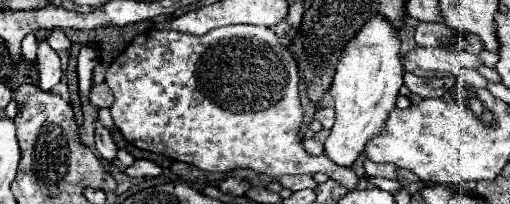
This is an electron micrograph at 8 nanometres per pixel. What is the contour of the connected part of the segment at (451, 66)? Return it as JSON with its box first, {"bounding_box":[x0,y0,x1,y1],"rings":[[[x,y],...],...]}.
{"bounding_box":[405,48,483,78],"rings":[[[415,48],[405,56],[405,70],[421,77],[442,78],[455,76],[461,68],[479,70],[483,62],[469,52],[451,52],[445,48]]]}

